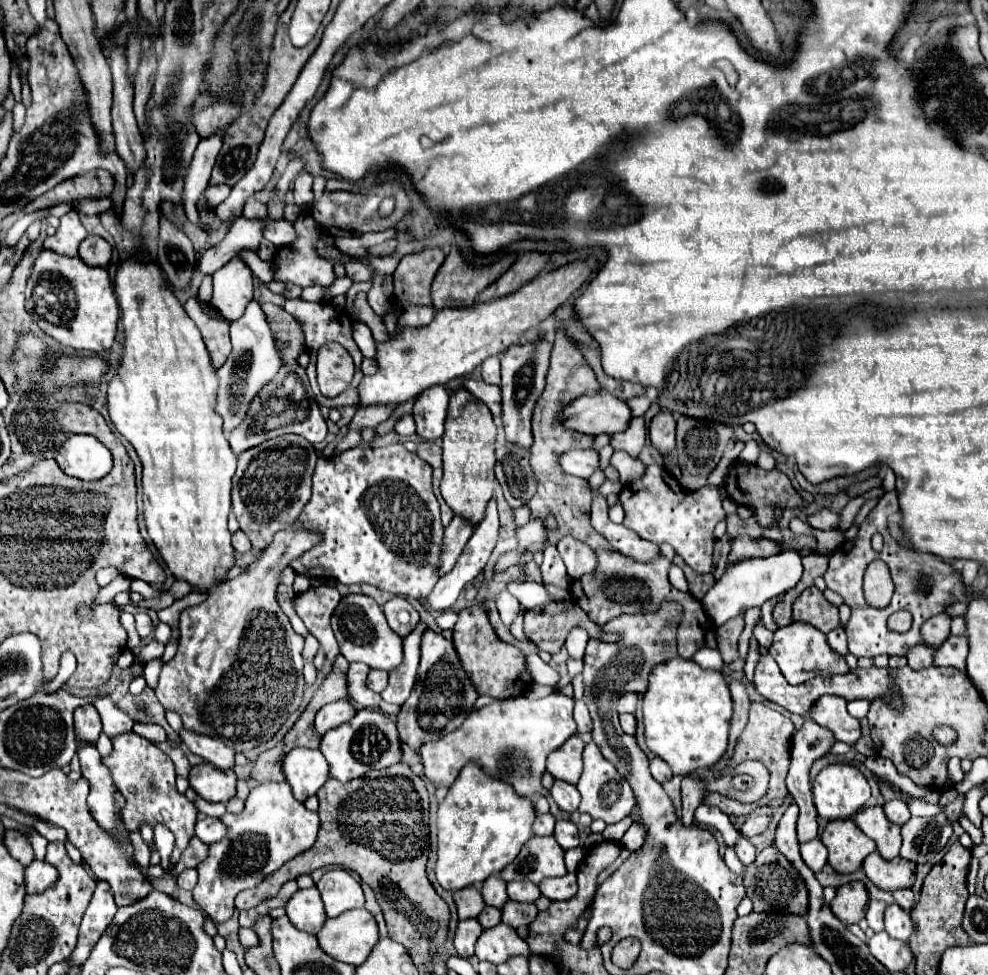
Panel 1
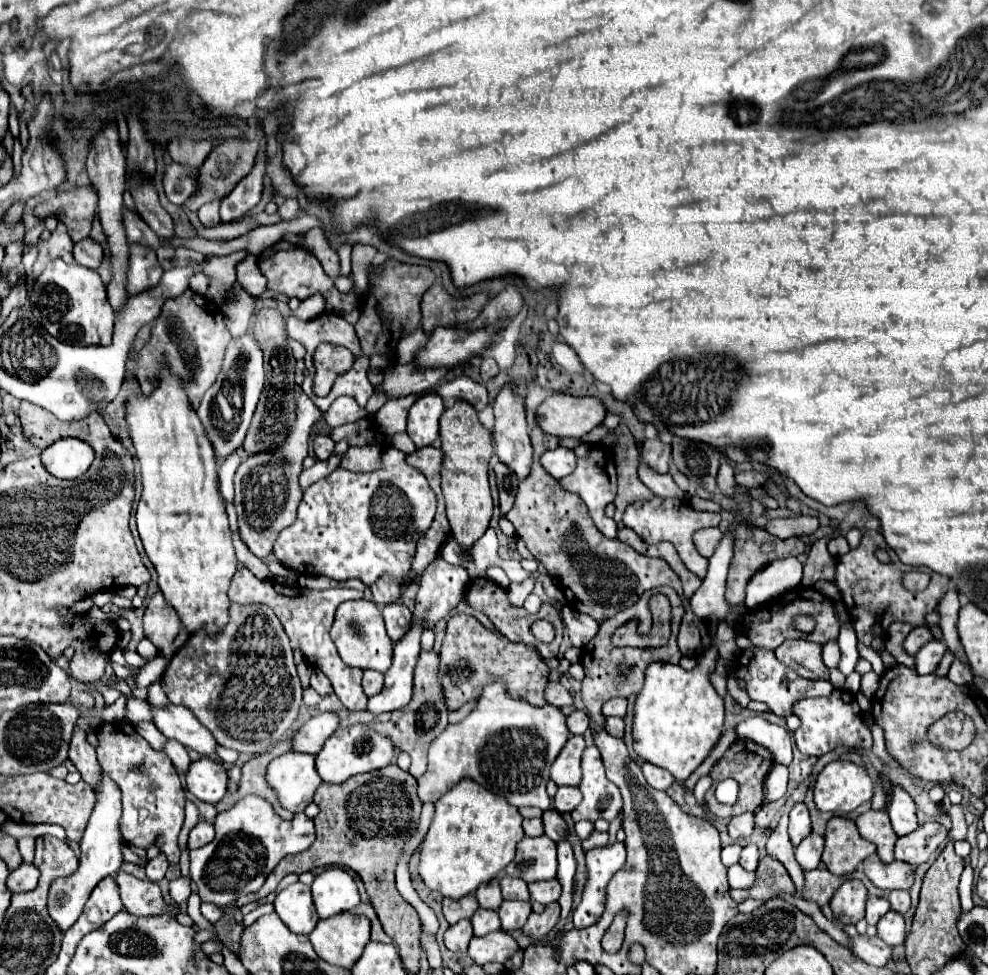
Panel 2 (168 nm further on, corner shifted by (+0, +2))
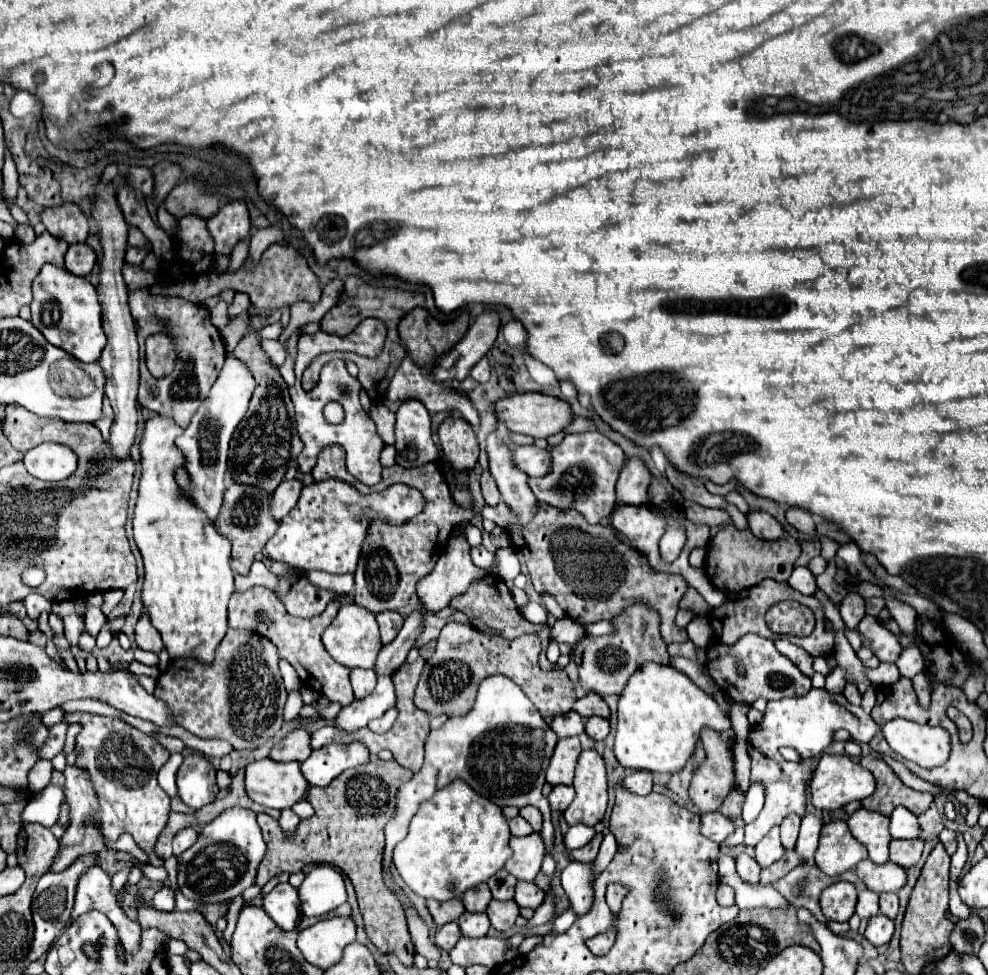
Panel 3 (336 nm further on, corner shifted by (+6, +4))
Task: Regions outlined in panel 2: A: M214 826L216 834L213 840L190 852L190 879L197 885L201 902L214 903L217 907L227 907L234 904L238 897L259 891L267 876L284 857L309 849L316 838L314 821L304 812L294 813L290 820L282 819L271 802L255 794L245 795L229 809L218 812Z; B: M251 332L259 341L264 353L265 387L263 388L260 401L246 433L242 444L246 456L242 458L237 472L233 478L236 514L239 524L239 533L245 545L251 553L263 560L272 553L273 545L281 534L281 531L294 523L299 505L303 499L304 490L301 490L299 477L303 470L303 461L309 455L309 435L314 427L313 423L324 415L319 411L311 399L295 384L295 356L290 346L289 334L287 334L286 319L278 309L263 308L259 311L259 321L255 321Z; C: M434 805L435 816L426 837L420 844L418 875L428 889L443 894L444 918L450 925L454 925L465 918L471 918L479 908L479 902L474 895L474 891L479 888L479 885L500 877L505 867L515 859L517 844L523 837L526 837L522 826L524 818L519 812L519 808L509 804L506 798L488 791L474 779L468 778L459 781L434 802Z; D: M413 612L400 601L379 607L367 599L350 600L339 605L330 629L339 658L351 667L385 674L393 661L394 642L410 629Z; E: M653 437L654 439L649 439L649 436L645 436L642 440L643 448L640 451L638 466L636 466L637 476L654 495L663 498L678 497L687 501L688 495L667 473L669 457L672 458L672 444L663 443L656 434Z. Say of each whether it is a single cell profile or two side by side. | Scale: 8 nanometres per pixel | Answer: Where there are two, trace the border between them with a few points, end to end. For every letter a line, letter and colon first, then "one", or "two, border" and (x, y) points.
A: one
B: two, border (296, 386), (295, 420), (281, 443), (271, 449), (246, 454)
C: two, border (473, 894), (467, 893), (456, 899), (450, 897), (443, 898)
D: two, border (381, 607), (381, 615), (386, 633), (393, 642)
E: two, border (639, 459), (646, 462), (654, 470), (666, 473)

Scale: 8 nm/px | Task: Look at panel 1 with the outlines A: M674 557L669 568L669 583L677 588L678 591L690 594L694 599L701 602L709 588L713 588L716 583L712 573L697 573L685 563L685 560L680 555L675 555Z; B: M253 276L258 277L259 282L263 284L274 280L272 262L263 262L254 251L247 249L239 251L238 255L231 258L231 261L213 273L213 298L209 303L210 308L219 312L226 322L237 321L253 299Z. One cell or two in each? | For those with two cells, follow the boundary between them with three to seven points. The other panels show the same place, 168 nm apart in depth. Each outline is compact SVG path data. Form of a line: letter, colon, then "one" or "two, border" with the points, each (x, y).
A: two, border (672, 563), (682, 570), (688, 585), (687, 589), (690, 593)
B: two, border (235, 256), (238, 256), (254, 275)

